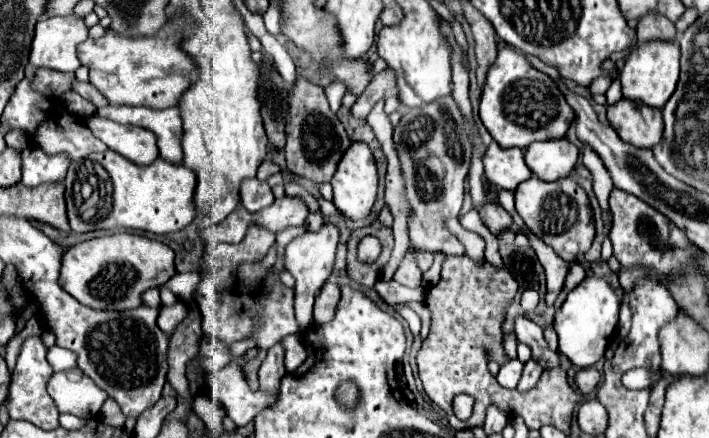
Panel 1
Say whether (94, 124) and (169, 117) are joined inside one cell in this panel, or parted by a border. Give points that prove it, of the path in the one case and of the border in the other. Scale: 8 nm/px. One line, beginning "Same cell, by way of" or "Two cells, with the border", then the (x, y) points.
Two cells, with the border (95, 115), (113, 120), (118, 124), (144, 127), (146, 130), (153, 132), (156, 135), (159, 157)

